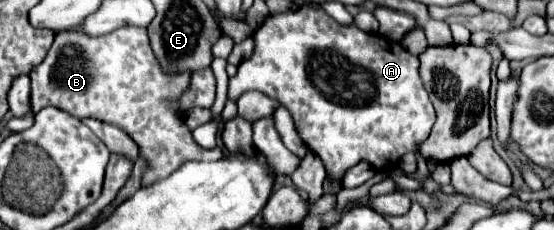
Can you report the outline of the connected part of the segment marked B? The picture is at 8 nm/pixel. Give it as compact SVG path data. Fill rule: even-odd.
M121 27L113 33L91 37L83 31L59 31L55 35L55 41L47 53L47 57L31 71L31 109L33 113L41 111L43 107L59 107L79 119L93 117L103 123L115 125L123 129L139 147L141 159L145 159L147 167L143 169L141 187L155 183L161 177L171 175L187 161L219 161L223 159L223 149L205 149L195 143L191 129L183 123L185 115L181 111L179 99L187 91L191 83L193 71L185 73L165 73L159 67L159 61L155 59L155 53L151 51L147 29L141 27Z

